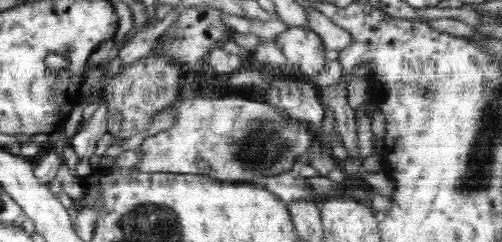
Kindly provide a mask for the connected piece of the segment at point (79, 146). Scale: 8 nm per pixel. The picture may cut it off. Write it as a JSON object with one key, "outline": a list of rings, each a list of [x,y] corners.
{"outline":[[[106,103],[99,104],[98,108],[95,112],[90,116],[88,121],[83,122],[80,130],[72,137],[71,147],[74,149],[76,154],[78,155],[80,162],[77,164],[76,168],[76,176],[87,179],[93,173],[93,168],[90,167],[90,158],[94,156],[94,154],[99,153],[98,142],[100,138],[108,133],[108,107],[106,107]]]}

